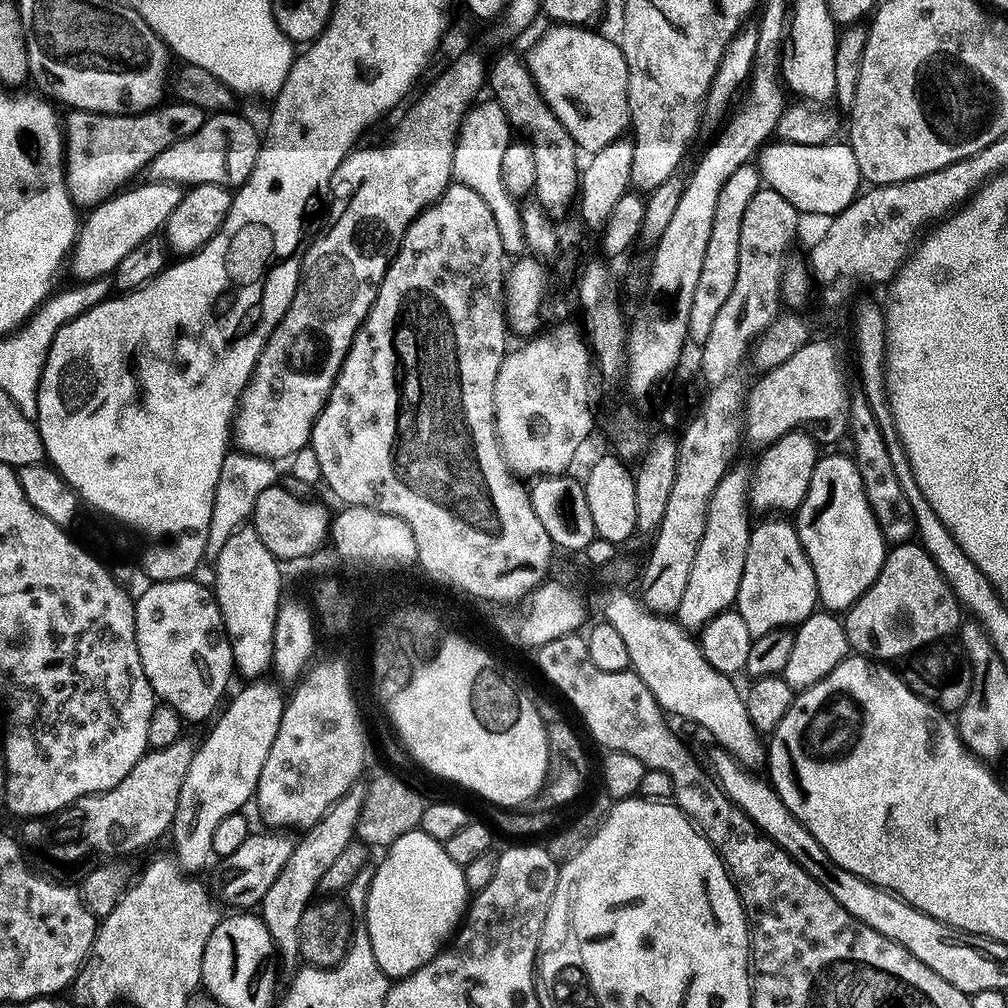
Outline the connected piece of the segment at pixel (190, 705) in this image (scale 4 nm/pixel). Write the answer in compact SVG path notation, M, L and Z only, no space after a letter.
M189 578L186 580L171 580L170 582L156 582L148 586L152 588L146 589L136 600L136 633L138 634L138 654L142 656L142 670L146 670L146 678L154 690L157 701L161 705L173 708L180 715L180 719L189 725L200 724L203 720L208 719L211 721L217 715L218 709L216 710L216 707L221 703L220 708L225 703L226 697L224 698L224 695L228 692L228 683L231 682L232 676L234 677L236 672L236 659L232 653L232 640L228 636L226 622L222 618L220 603L216 600L213 589L211 587L203 588L198 581L199 579Z

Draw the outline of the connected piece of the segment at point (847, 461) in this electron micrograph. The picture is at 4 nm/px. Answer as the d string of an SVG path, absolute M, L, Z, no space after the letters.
M825 455L814 470L814 478L810 478L810 490L806 494L806 502L794 520L796 530L800 533L800 541L810 558L810 566L814 566L814 578L818 578L818 594L820 604L833 614L846 614L858 603L878 582L878 574L886 562L890 551L883 531L876 521L874 510L867 500L863 488L862 474L851 455Z

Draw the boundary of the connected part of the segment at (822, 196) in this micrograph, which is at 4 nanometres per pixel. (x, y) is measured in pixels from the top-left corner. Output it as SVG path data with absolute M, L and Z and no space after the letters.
M772 142L759 153L758 167L761 181L782 194L782 198L786 198L786 202L790 202L790 206L794 206L805 217L840 216L862 192L858 158L854 158L854 150L848 142L810 146Z

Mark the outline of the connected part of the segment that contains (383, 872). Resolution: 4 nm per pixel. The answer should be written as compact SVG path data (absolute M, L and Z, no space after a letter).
M421 830L398 838L398 842L387 849L385 856L388 857L379 861L380 869L370 888L367 921L378 966L395 982L425 968L457 935L470 907L470 893L464 869L451 860L450 854L446 854L443 843L428 837Z

